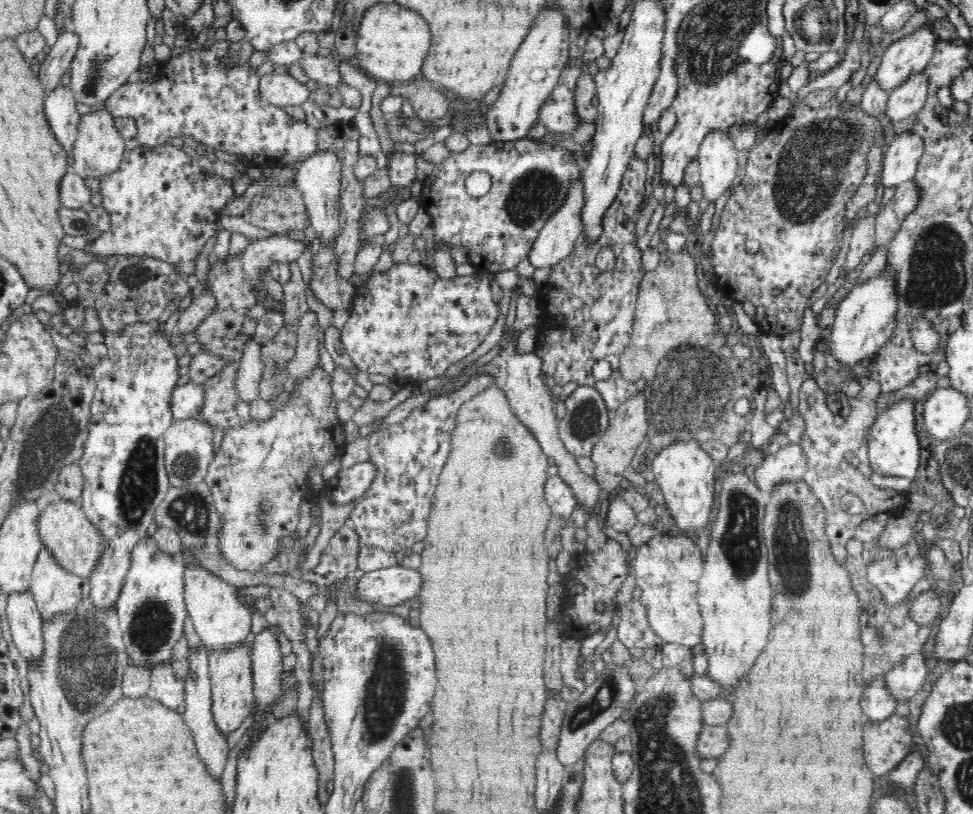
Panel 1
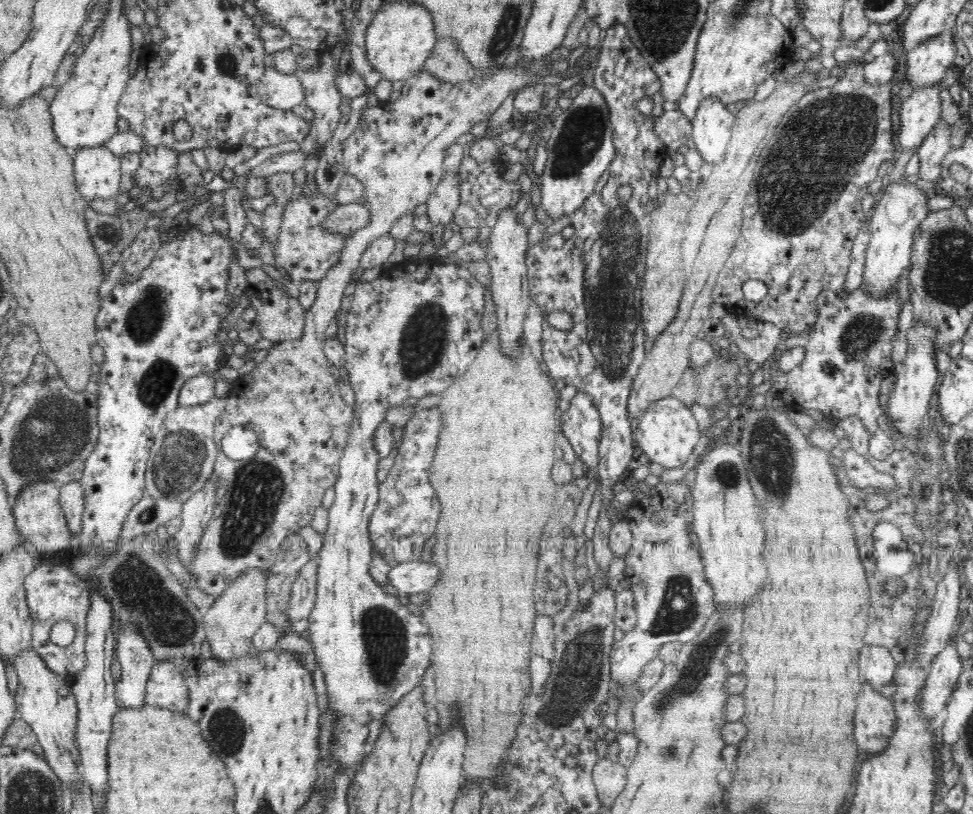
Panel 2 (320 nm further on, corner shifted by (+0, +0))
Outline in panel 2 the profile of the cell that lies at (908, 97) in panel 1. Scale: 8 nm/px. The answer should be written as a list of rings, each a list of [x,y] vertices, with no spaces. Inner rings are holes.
[[[941,32],[907,52],[907,79],[913,90],[941,84],[956,56],[952,34]]]

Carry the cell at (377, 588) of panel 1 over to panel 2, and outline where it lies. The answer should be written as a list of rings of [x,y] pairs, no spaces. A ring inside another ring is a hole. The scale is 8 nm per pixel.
[[[420,560],[398,563],[388,572],[388,582],[398,592],[416,594],[430,590],[440,578],[440,569],[433,562]]]

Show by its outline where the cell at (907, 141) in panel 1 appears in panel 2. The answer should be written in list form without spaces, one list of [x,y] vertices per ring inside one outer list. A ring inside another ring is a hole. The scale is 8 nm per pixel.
[[[941,84],[916,88],[900,108],[898,142],[905,149],[920,148],[927,134],[940,120]]]

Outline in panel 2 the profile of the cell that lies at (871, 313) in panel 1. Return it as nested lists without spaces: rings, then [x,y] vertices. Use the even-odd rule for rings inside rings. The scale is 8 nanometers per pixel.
[[[898,179],[888,185],[880,201],[875,203],[870,212],[872,216],[868,217],[869,242],[866,249],[864,278],[862,278],[861,286],[864,291],[868,291],[875,298],[883,298],[888,291],[896,289],[900,275],[906,270],[906,267],[911,266],[911,252],[915,232],[925,220],[926,216],[931,214],[926,204],[927,200],[928,196],[921,188],[916,187],[914,183]]]

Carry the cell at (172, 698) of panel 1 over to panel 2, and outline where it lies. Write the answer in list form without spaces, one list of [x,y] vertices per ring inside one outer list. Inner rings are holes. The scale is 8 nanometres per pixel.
[[[176,660],[155,662],[145,689],[145,704],[180,712],[189,705],[189,690]]]

